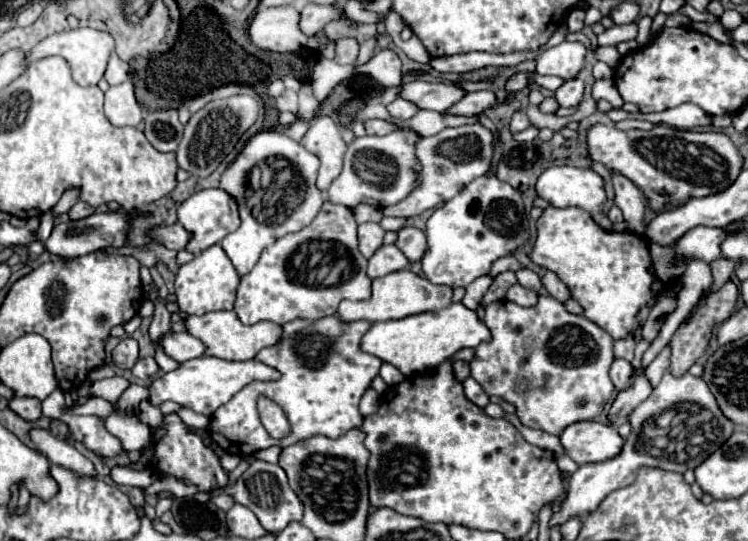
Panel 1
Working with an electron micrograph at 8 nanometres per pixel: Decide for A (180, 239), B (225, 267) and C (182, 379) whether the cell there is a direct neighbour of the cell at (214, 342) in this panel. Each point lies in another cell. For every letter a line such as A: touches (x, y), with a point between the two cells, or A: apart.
A: apart
B: touches (209, 312)
C: touches (228, 360)

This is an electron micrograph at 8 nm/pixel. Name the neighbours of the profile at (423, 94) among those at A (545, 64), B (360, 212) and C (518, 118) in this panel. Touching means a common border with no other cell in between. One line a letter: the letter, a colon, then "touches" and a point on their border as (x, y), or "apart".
A: apart
B: apart
C: apart

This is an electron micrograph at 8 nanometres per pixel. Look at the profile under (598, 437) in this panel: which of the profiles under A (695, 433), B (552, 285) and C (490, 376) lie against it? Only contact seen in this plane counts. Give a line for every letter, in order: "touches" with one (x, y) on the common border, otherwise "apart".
A: touches (605, 460)
B: apart
C: touches (574, 422)

